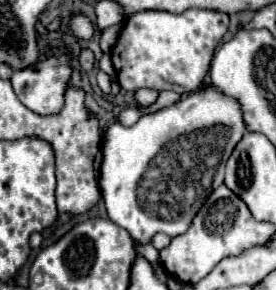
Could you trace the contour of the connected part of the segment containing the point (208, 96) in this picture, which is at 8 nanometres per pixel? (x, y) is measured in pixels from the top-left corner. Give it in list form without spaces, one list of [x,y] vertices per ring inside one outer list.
[[[205,87],[201,91],[195,91],[191,95],[187,95],[183,101],[177,101],[165,109],[159,109],[155,113],[147,113],[143,115],[133,127],[123,127],[119,123],[113,123],[109,125],[109,129],[105,131],[103,135],[103,163],[101,163],[101,195],[103,195],[103,201],[105,201],[105,207],[107,207],[107,213],[109,213],[109,219],[115,223],[115,225],[121,225],[125,227],[131,237],[139,243],[149,243],[151,237],[155,233],[165,233],[169,237],[177,237],[181,233],[185,233],[191,225],[191,219],[195,217],[195,213],[201,209],[201,205],[205,203],[205,199],[209,197],[209,193],[223,185],[223,173],[225,173],[225,161],[229,159],[231,151],[235,149],[235,145],[239,143],[239,139],[245,135],[245,125],[241,121],[241,109],[237,105],[237,101],[233,101],[231,97],[225,97],[223,93],[217,93],[213,87]]]

